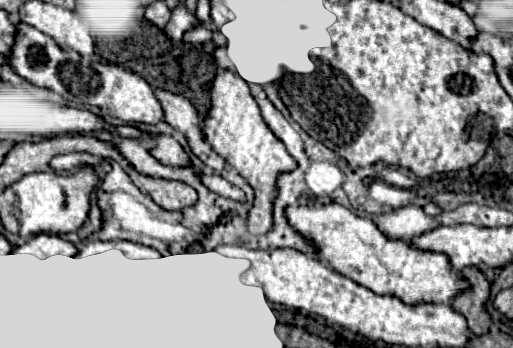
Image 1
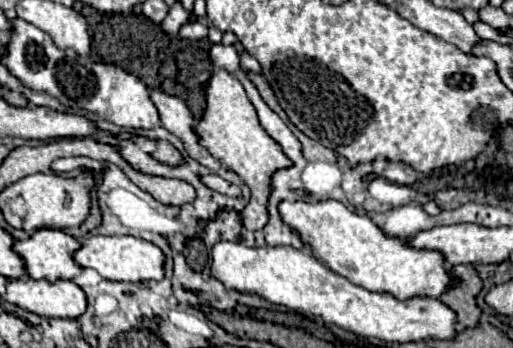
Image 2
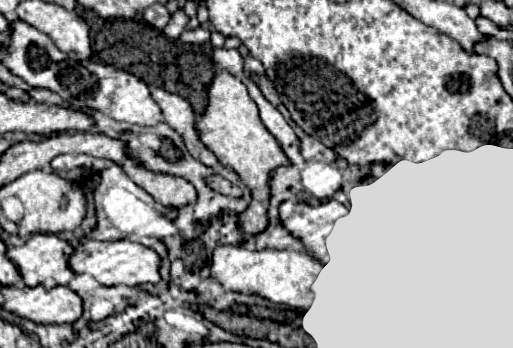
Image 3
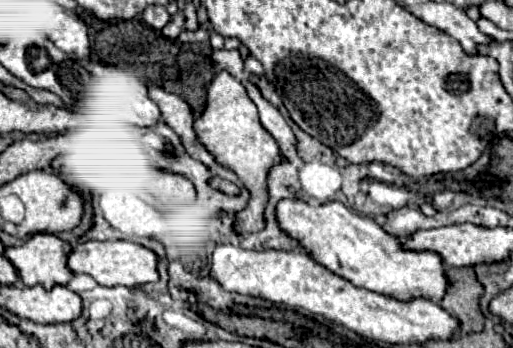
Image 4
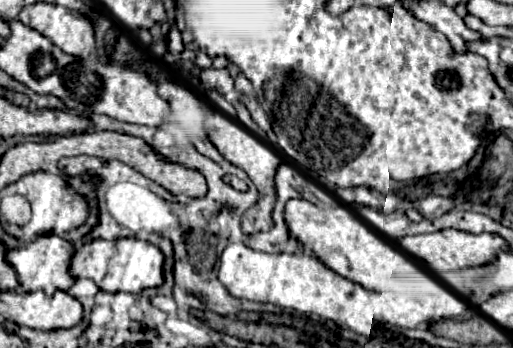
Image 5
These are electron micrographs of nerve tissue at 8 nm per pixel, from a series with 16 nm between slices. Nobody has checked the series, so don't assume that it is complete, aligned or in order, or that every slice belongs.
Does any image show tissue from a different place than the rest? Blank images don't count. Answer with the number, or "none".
none

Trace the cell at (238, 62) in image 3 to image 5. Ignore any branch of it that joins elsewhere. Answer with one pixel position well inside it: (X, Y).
(214, 81)

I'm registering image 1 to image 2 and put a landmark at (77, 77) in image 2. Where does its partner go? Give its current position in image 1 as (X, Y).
(80, 76)

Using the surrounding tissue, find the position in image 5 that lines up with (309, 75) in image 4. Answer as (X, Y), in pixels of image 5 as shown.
(297, 97)

